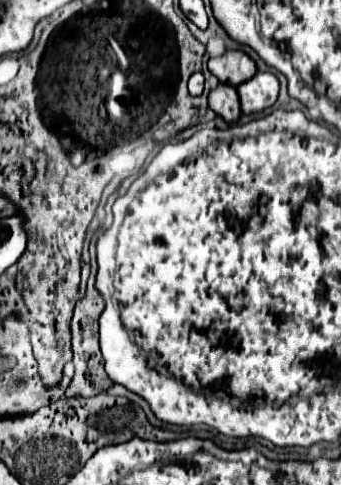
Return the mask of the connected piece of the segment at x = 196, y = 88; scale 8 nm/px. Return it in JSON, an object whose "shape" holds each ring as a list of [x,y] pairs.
{"shape":[[[194,73],[188,81],[188,91],[190,95],[202,95],[202,89],[204,89],[204,75],[202,73]]]}

